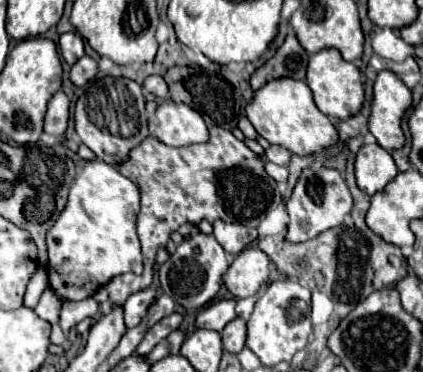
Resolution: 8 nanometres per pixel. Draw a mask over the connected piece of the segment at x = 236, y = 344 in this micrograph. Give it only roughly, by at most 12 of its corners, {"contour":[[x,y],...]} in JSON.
{"contour":[[238,318],[222,330],[224,350],[246,346],[246,322]]}

